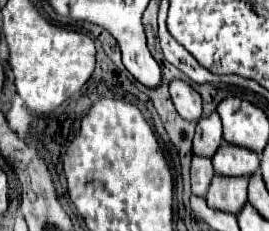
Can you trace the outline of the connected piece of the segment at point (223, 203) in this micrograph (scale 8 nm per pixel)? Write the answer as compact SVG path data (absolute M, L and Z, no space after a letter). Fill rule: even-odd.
M215 173L205 199L209 207L239 213L241 205L247 203L247 177L223 177Z

